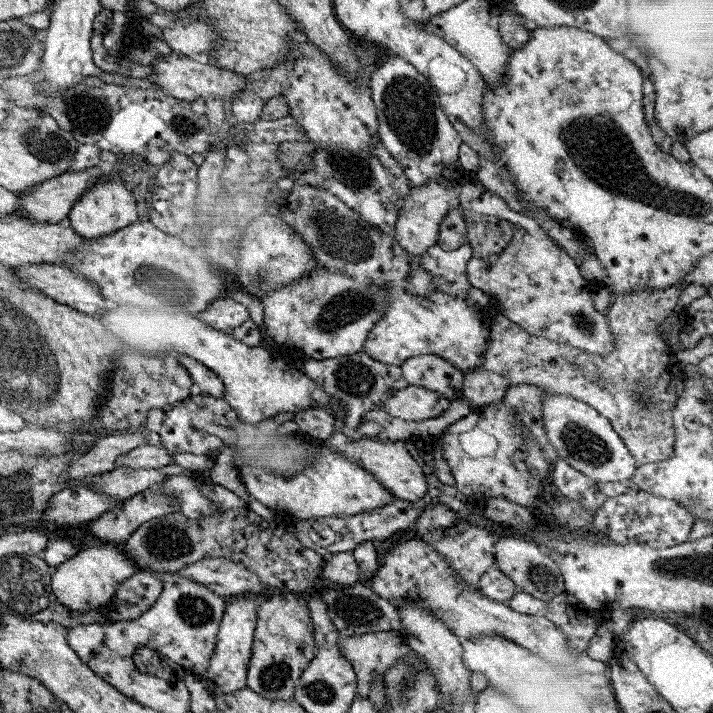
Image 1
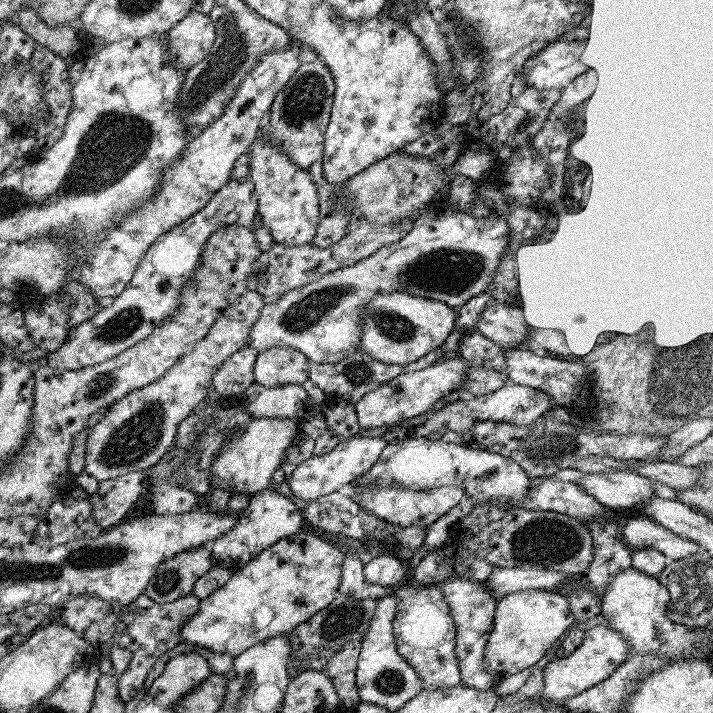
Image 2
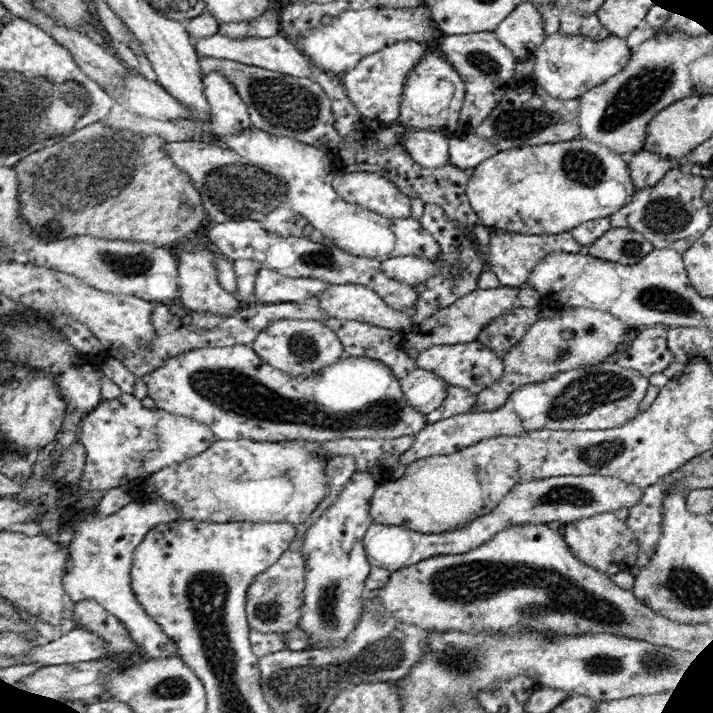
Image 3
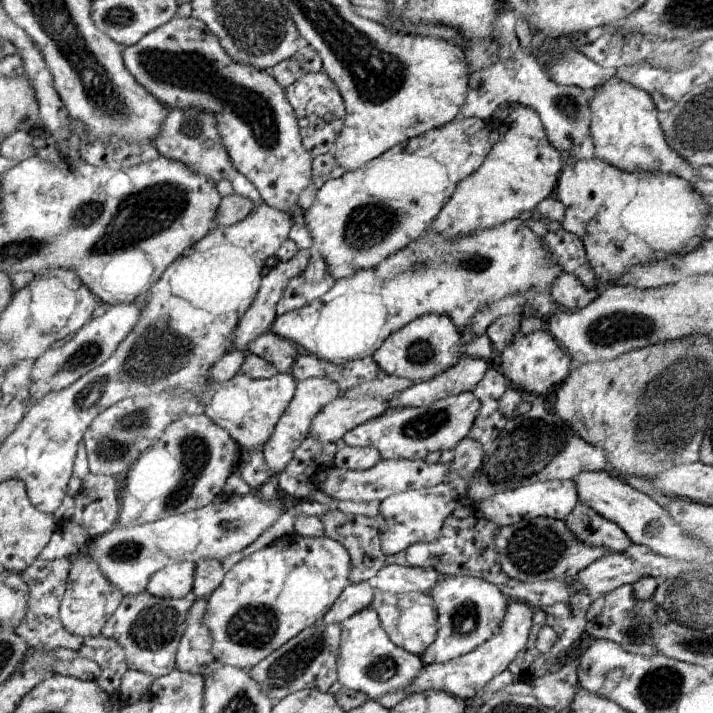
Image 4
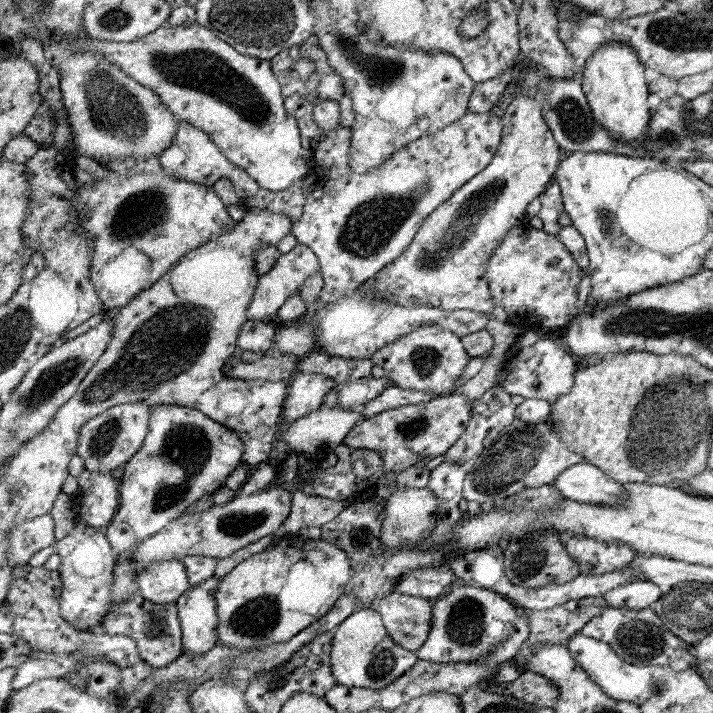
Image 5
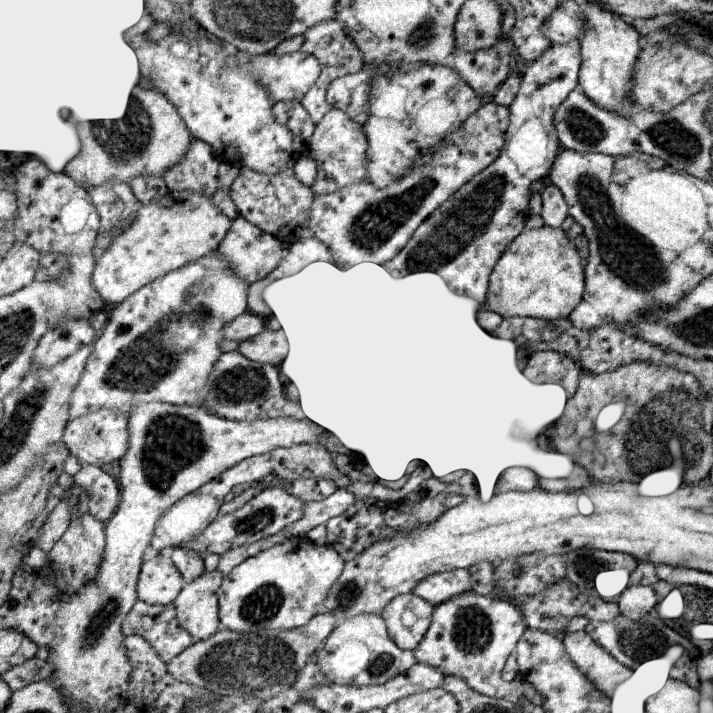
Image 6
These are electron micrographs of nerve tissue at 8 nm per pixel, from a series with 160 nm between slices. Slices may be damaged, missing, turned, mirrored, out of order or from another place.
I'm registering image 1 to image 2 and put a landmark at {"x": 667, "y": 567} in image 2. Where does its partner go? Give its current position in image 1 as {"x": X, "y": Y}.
{"x": 45, "y": 567}

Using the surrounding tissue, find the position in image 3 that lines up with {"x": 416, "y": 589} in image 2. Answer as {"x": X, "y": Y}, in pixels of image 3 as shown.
{"x": 416, "y": 124}

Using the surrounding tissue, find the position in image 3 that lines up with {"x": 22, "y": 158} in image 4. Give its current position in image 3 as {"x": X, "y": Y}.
{"x": 555, "y": 691}

